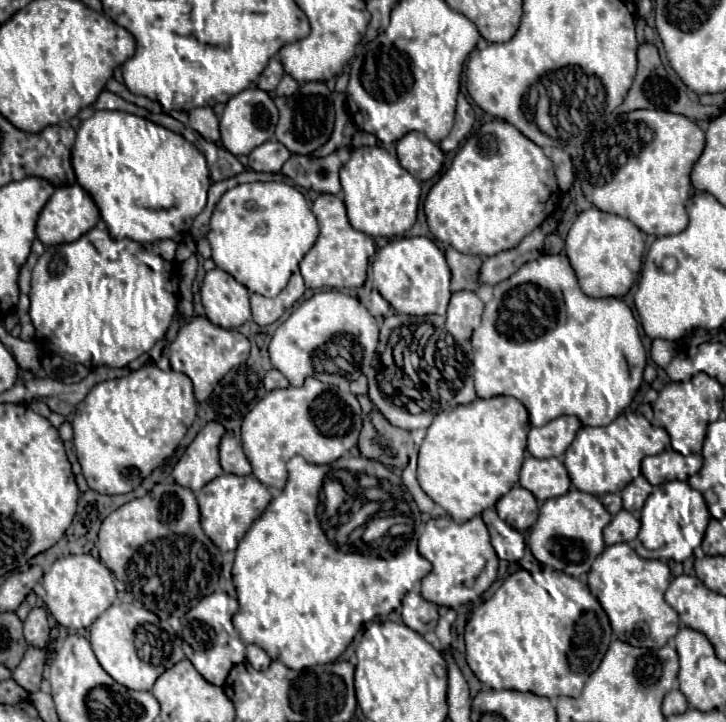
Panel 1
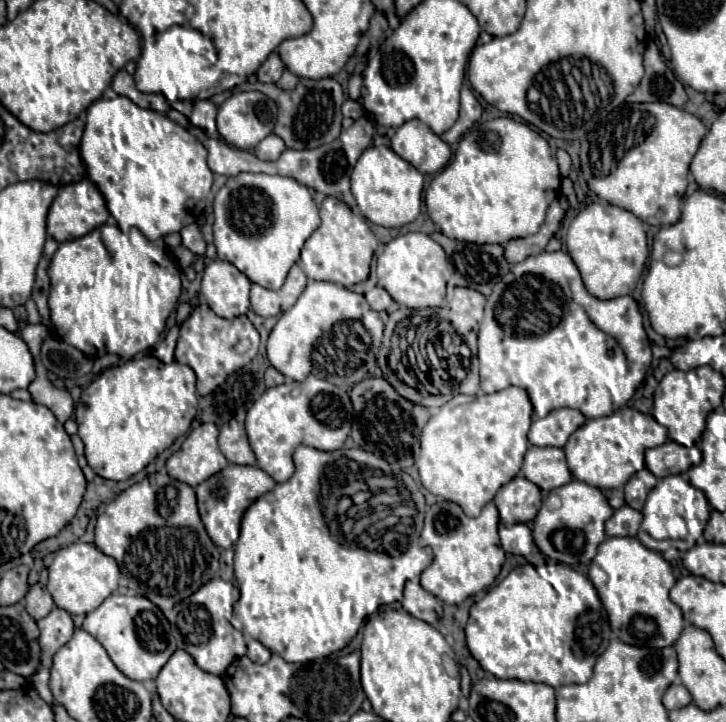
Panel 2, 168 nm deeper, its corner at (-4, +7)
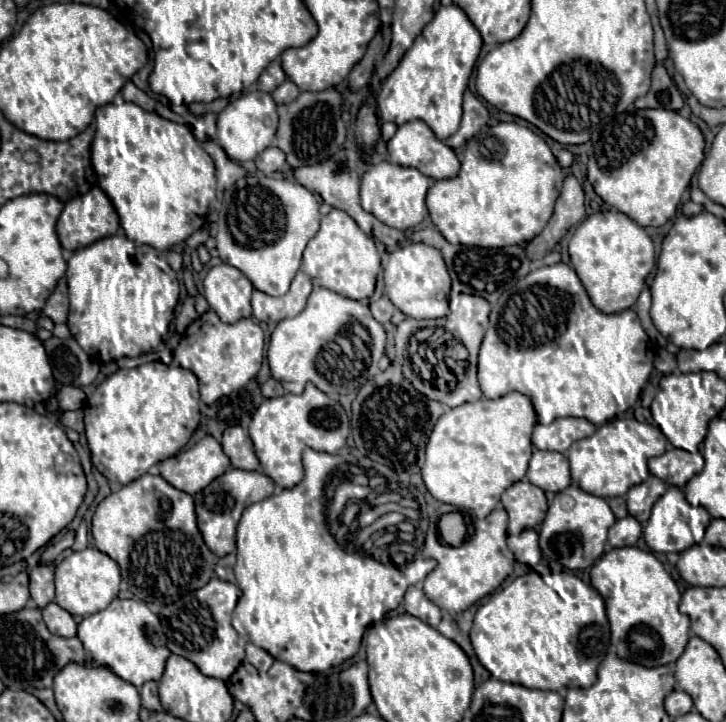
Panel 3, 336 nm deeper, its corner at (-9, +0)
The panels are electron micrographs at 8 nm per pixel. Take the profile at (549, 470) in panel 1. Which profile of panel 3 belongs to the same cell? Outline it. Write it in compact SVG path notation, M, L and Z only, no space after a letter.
M535 449L529 461L527 479L543 491L563 491L571 483L569 461L563 453Z

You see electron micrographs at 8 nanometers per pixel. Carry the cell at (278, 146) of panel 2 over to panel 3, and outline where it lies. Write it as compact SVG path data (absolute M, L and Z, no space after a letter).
M267 147L267 149L255 159L255 165L257 165L257 169L263 171L265 175L271 175L271 173L279 171L279 169L285 165L283 151L277 149L277 147Z

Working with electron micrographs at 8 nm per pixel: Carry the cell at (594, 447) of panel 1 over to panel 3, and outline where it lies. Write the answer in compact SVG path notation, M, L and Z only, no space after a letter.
M611 419L603 423L595 435L579 439L569 447L567 457L571 463L571 479L591 495L605 499L619 497L649 477L647 459L663 455L665 449L667 439L659 427L639 423L637 419Z

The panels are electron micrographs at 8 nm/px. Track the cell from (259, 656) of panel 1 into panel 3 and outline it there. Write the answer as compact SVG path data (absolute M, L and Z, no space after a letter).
M251 641L245 645L245 651L247 651L247 661L249 661L255 669L267 671L267 669L273 665L273 657L271 657L265 649L253 645Z

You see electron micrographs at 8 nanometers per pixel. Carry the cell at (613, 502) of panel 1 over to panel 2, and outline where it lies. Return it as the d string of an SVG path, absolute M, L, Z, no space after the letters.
M622 488L606 490L604 494L606 494L606 498L608 498L608 502L610 502L610 506L612 506L614 510L618 510L620 506L624 506L624 490L622 490Z

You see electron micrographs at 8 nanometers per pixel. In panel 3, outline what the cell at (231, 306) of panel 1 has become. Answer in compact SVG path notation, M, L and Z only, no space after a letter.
M227 263L211 267L203 281L203 297L225 323L251 317L251 293L251 281Z

